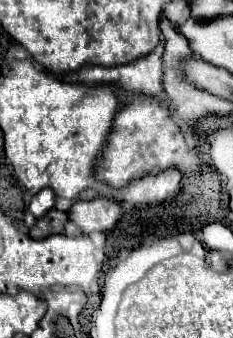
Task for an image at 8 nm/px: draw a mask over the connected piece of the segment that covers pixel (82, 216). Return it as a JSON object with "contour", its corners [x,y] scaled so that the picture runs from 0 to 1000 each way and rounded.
{"contour":[[[408,583],[391,595],[330,595],[296,618],[296,648],[356,689],[468,683],[494,672],[511,642],[519,642],[519,601],[442,583]]]}

